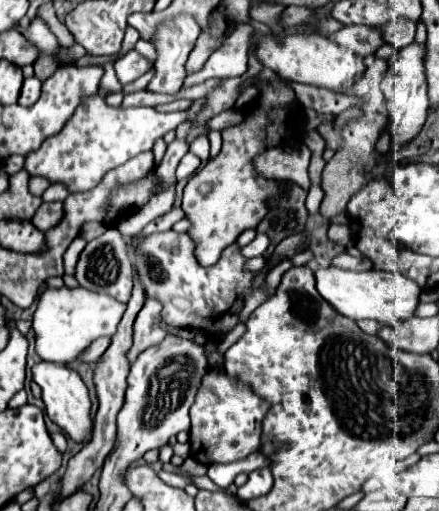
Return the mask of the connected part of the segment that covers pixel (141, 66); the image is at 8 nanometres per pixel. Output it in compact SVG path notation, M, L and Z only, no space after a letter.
M131 50L127 56L123 56L121 60L115 62L115 72L117 72L117 78L119 78L119 82L123 86L129 84L129 82L133 82L133 80L137 80L145 72L149 72L151 68L153 68L153 62L147 60L137 50Z

